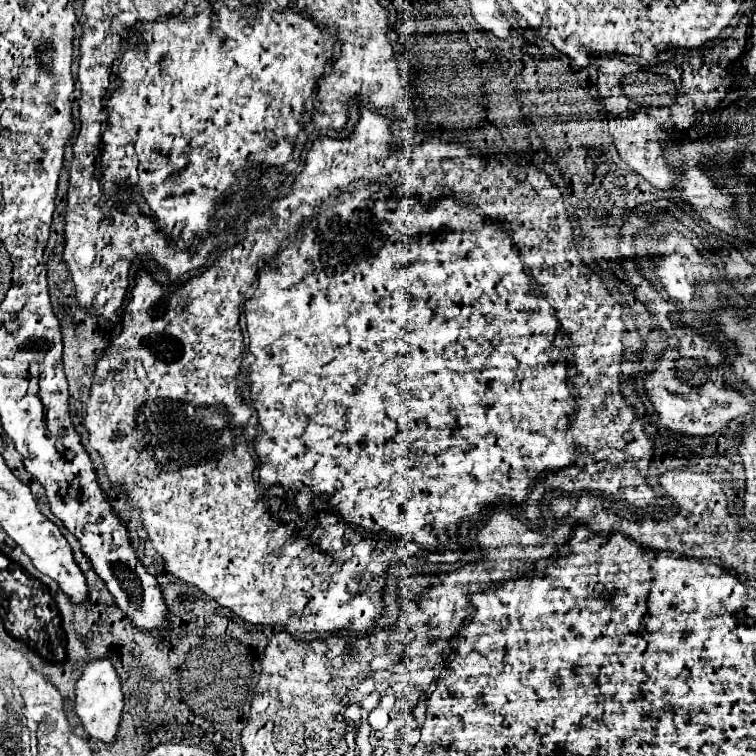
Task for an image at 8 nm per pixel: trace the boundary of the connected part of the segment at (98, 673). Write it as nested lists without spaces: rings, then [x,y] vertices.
[[[110,659],[90,661],[76,683],[76,713],[86,729],[86,733],[98,741],[112,745],[116,741],[116,731],[122,719],[124,709],[124,693],[120,687],[120,677],[112,667]]]

